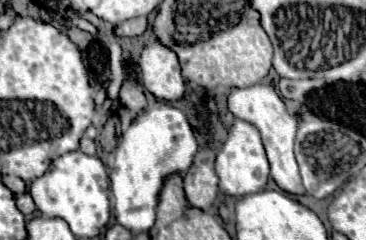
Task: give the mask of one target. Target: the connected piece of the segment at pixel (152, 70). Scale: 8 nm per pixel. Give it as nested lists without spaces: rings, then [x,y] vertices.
[[[152,38],[148,46],[142,48],[140,54],[140,62],[138,62],[144,86],[148,88],[148,92],[158,98],[158,100],[178,100],[184,96],[184,78],[182,78],[182,70],[178,64],[178,56],[174,50],[170,50],[168,46],[164,46],[158,38]]]

